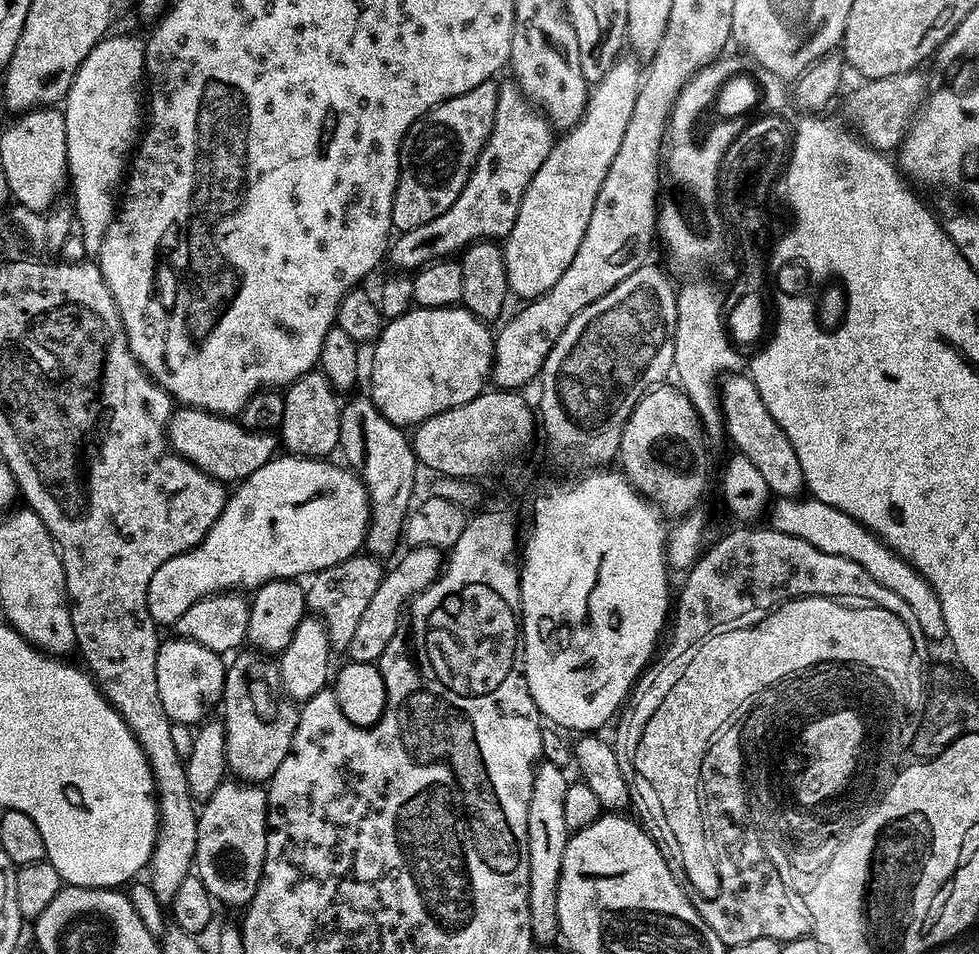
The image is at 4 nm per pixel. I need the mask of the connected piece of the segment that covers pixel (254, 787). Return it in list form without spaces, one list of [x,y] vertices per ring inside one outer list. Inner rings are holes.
[[[225,778],[218,786],[218,790],[214,790],[214,794],[210,794],[208,800],[203,801],[202,807],[199,809],[196,817],[196,863],[194,865],[195,875],[202,878],[202,882],[206,886],[206,890],[212,895],[213,901],[229,904],[232,908],[243,909],[252,901],[254,894],[258,890],[258,882],[262,878],[262,870],[264,869],[264,859],[266,858],[266,834],[268,833],[268,794],[267,791],[259,784],[253,784],[249,781],[239,778]]]

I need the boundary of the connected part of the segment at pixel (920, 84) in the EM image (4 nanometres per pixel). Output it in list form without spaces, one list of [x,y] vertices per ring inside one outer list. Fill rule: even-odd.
[[[913,70],[902,74],[890,74],[890,78],[864,80],[844,100],[844,112],[856,120],[855,135],[868,147],[885,154],[899,149],[908,125],[916,119],[926,95],[923,71]]]

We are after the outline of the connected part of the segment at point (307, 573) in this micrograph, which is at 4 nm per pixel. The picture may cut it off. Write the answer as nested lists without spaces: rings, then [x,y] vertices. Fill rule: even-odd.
[[[280,454],[270,462],[266,462],[266,466],[258,466],[258,470],[254,470],[254,474],[250,474],[244,480],[239,481],[231,489],[222,514],[218,514],[218,522],[214,522],[214,526],[210,526],[204,541],[200,544],[195,544],[190,551],[170,558],[170,562],[162,562],[162,566],[158,566],[158,570],[154,570],[154,578],[150,578],[150,586],[148,587],[148,609],[152,615],[153,622],[158,626],[164,626],[164,624],[172,626],[175,625],[178,618],[182,618],[182,614],[186,614],[186,610],[190,610],[190,606],[194,606],[194,602],[198,602],[204,596],[212,596],[215,592],[245,590],[244,588],[255,590],[261,588],[268,580],[308,578],[317,572],[326,570],[326,566],[334,566],[346,558],[357,555],[365,547],[368,535],[368,517],[370,515],[368,491],[364,488],[364,483],[360,481],[360,477],[355,471],[349,470],[339,463],[337,463],[338,465],[331,464],[332,462],[328,458]]]

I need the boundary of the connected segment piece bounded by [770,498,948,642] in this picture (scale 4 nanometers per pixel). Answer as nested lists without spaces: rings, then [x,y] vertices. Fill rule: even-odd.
[[[780,498],[771,505],[771,527],[782,534],[790,534],[795,538],[805,539],[811,546],[817,547],[826,554],[841,555],[856,563],[857,569],[869,581],[881,584],[898,594],[906,605],[914,610],[922,634],[929,642],[943,641],[947,637],[946,618],[942,618],[942,606],[934,594],[934,590],[924,580],[924,575],[917,572],[908,561],[887,548],[873,532],[861,526],[854,518],[850,518],[842,510],[830,506],[815,498]]]

